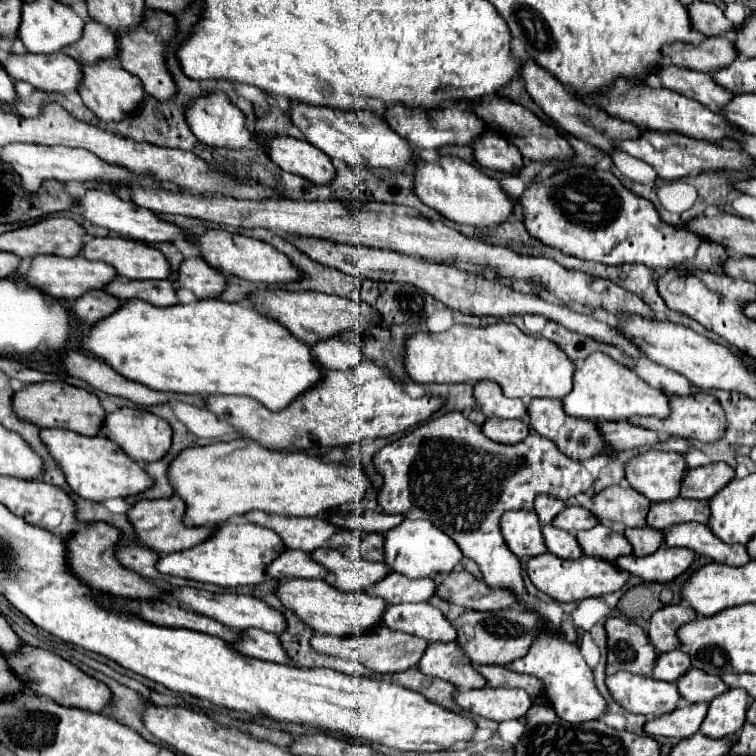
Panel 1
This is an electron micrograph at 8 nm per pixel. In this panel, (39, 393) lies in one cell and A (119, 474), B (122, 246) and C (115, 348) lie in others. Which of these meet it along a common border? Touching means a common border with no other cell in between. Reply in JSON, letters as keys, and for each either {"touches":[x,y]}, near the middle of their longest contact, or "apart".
{"A":{"touches":[70,430]},"B":"apart","C":"apart"}

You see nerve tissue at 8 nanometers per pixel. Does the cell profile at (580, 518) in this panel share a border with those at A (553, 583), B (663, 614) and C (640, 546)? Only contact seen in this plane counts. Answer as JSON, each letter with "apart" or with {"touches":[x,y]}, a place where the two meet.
{"A":"apart","B":"apart","C":"apart"}

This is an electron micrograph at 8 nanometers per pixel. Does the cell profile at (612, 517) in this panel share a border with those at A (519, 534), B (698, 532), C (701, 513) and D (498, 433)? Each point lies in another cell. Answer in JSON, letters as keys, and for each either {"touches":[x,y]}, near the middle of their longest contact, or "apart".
{"A":"apart","B":"apart","C":{"touches":[646,513]},"D":"apart"}

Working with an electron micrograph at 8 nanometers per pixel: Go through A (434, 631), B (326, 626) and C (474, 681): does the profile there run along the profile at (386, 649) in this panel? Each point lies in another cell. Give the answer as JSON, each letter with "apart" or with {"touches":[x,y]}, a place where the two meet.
{"A":{"touches":[404,632]},"B":{"touches":[347,635]},"C":{"touches":[422,654]}}

